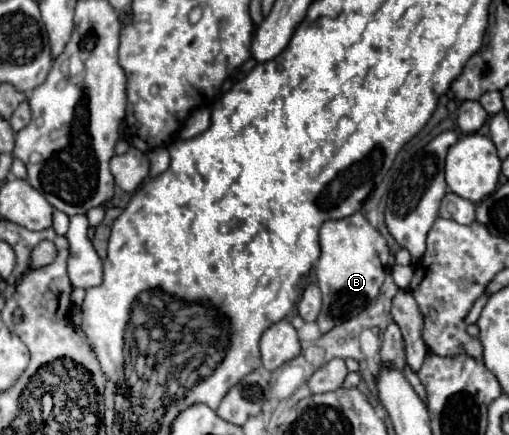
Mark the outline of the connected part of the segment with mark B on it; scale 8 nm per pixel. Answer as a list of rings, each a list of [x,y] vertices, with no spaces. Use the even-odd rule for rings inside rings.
[[[356,211],[344,219],[330,219],[320,229],[320,259],[316,263],[316,277],[322,291],[322,311],[318,315],[320,331],[326,333],[346,319],[358,315],[372,299],[376,299],[388,271],[388,243],[370,221]]]

